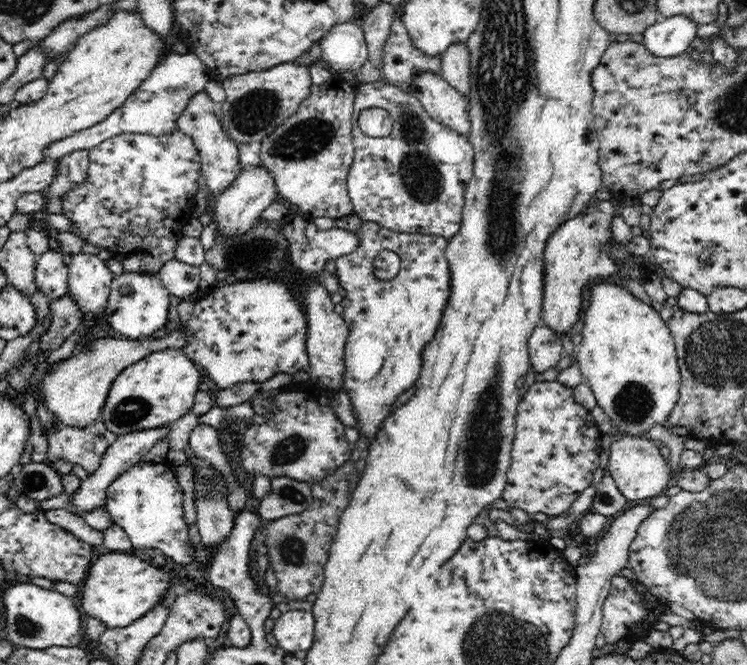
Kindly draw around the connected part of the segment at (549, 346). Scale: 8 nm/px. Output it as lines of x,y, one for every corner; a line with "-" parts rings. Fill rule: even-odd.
541,322
529,339
529,357
534,372
555,367
562,358
562,336

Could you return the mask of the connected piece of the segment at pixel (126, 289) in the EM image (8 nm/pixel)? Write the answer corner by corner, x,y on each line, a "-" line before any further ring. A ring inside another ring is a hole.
130,272
115,276
111,282
102,318
111,331
133,340
160,335
168,322
168,310
173,304
170,291
158,272

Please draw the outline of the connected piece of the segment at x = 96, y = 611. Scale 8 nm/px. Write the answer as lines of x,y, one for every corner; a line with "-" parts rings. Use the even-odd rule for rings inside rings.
102,552
90,566
80,584
82,610
90,621
102,622
106,628
124,628
142,618
162,600
164,592
172,584
172,574
156,567
149,559
134,554

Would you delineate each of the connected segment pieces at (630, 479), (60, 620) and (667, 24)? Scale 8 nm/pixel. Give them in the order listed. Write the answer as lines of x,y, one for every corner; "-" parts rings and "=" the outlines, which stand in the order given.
627,435
612,437
608,451
608,472
627,501
660,496
672,484
669,462
662,457
658,450
648,439
=
30,581
6,585
2,590
5,640
15,647
43,649
53,646
77,647
82,642
82,616
72,598
56,589
43,588
=
683,14
668,16
643,32
643,43
654,56
678,56
688,51
690,43
697,37
697,27
695,20

